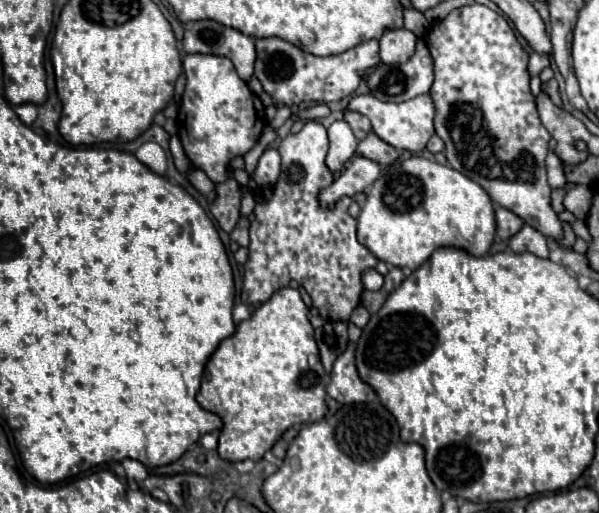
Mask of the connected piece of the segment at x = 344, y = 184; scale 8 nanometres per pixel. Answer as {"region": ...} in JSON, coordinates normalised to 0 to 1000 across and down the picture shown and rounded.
{"region":[[[594,302],[581,326],[568,337],[568,345],[534,376],[534,396],[538,404],[548,404],[551,396],[561,396],[568,384],[581,380],[588,384],[591,376],[608,372],[614,361],[621,361],[631,345],[634,345],[634,329],[638,322],[611,310],[604,302]]]}

